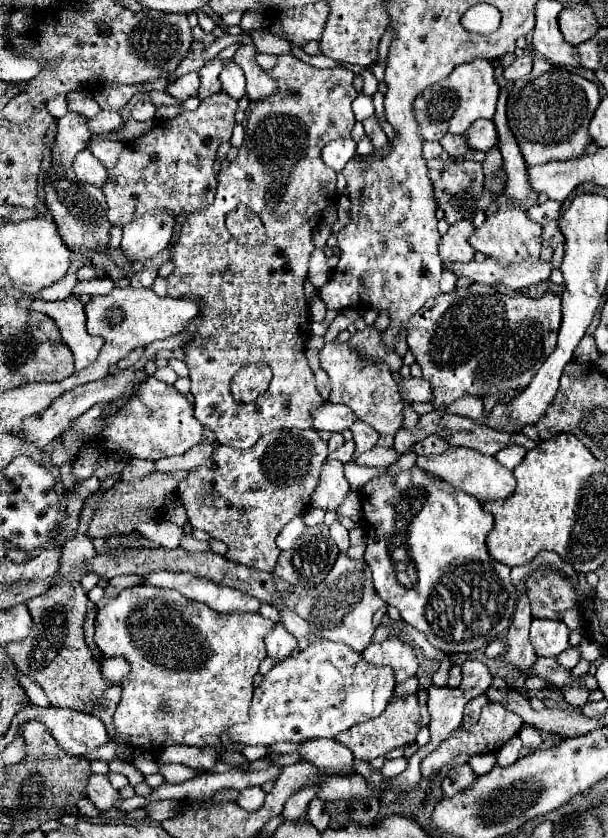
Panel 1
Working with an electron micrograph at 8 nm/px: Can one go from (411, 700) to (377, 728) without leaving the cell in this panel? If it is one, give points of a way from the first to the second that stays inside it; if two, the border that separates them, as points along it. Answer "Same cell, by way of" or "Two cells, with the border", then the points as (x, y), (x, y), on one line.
Same cell, by way of (389, 722)

